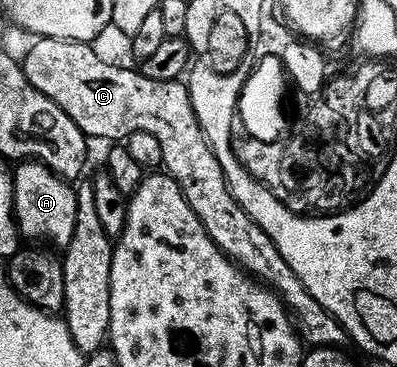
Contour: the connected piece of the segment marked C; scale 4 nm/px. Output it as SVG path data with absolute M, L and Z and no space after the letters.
M41 37L32 40L32 45L28 47L27 54L21 57L23 74L41 95L49 95L73 123L87 136L105 136L113 143L122 142L130 133L137 131L149 131L149 135L157 138L157 143L161 143L161 155L165 172L181 187L181 195L185 195L185 203L193 207L193 215L201 219L201 227L217 243L217 247L227 256L230 261L234 261L244 273L250 275L254 280L272 288L283 300L283 308L287 310L294 326L295 332L308 346L318 347L320 345L330 345L332 347L343 347L348 344L349 338L339 320L329 311L325 311L322 300L313 295L297 279L295 272L285 263L281 255L279 245L262 229L260 222L247 214L237 203L237 199L231 194L231 188L227 182L225 171L217 159L217 155L207 142L207 136L203 133L203 128L199 125L197 115L193 111L191 96L186 84L182 80L162 81L161 79L149 79L138 68L126 69L123 65L114 65L111 61L106 61L94 48L94 44L85 41L70 41L60 37Z

